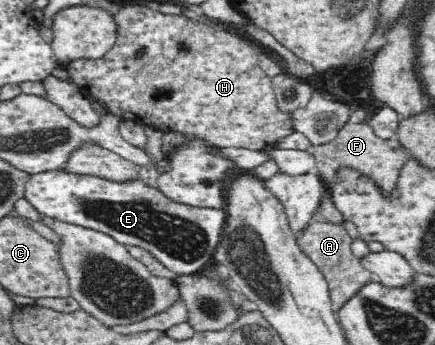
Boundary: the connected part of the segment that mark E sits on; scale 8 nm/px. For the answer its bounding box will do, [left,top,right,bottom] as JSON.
[24,168,227,275]

